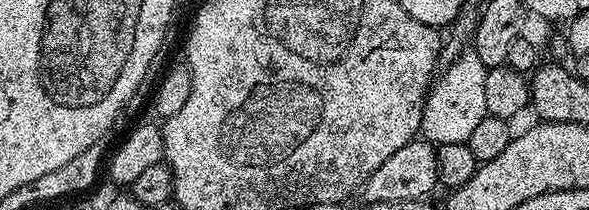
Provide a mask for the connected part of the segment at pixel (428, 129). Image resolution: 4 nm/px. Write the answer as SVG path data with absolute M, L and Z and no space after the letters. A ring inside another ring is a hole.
M463 52L445 69L437 75L422 108L420 134L425 141L434 143L435 147L466 143L476 124L480 124L480 120L487 116L484 104L484 76L488 68L482 63L480 56L473 52Z

